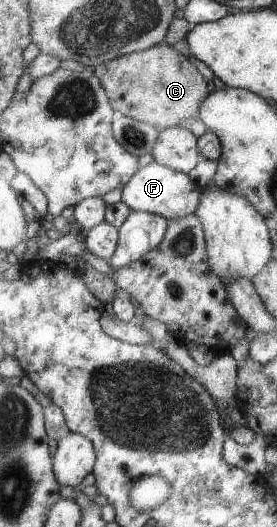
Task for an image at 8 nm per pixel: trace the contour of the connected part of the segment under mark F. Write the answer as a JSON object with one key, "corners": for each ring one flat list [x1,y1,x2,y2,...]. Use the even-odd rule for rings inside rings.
{"corners":[[153,161,138,170,122,190,122,201,133,211,145,211,163,215,165,218,178,219,192,215,202,201,203,190,189,174,173,170]]}

